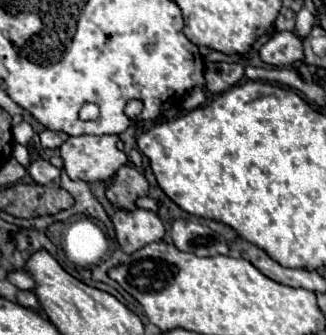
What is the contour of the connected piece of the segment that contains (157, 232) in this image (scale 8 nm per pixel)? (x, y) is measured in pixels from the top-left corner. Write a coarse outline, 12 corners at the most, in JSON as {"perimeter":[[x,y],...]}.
{"perimeter":[[117,210],[117,242],[133,254],[165,234],[149,210]]}

